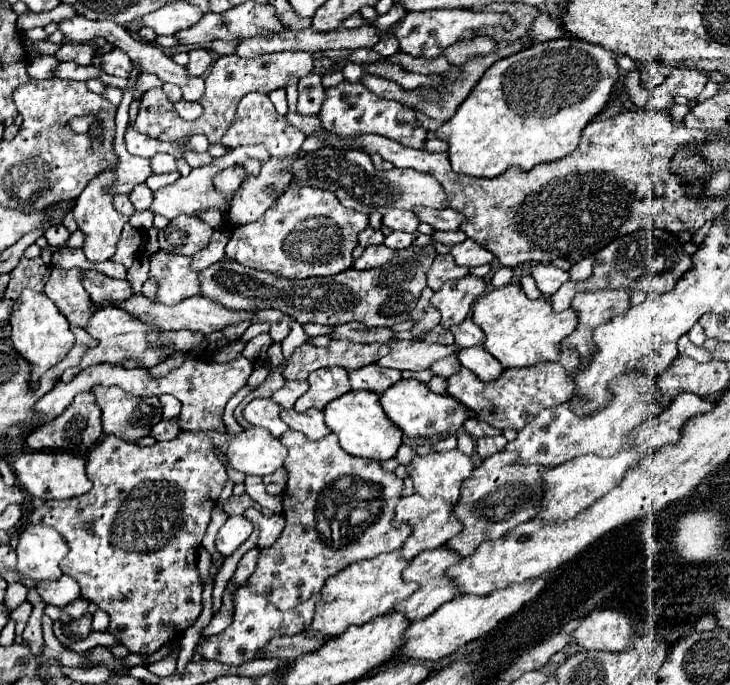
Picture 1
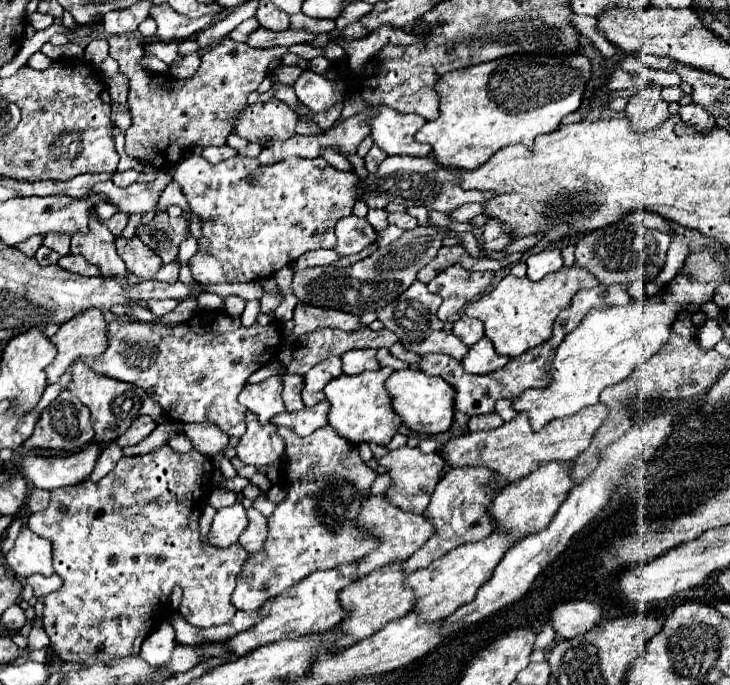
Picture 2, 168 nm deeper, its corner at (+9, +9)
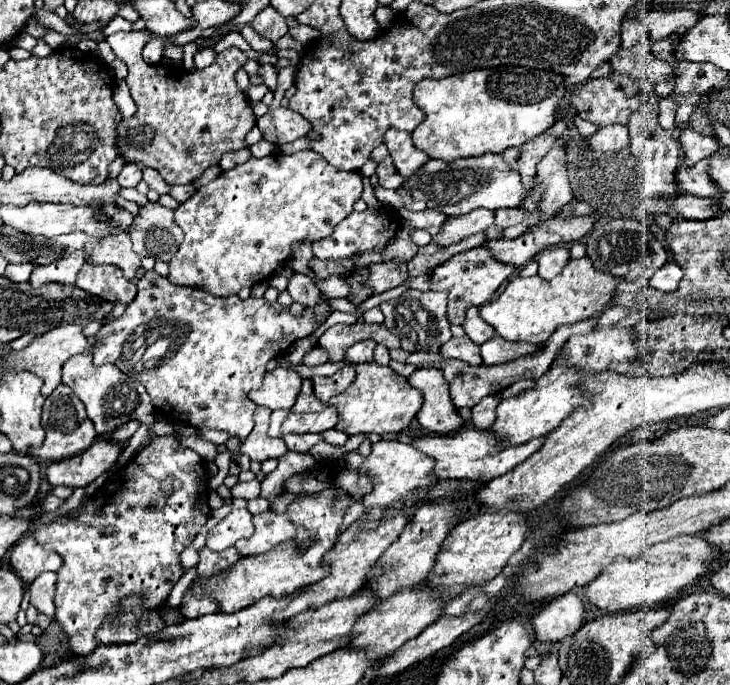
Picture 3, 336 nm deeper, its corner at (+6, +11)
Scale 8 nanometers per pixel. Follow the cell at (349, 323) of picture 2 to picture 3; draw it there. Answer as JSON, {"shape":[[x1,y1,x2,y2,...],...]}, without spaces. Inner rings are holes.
{"shape":[[294,274,294,276,290,278,286,290,288,290,290,296,292,296,296,302,300,302,302,306,314,308,318,320,324,320,324,318,332,312,332,308,330,308,326,302,322,302,320,292,318,292,318,286,314,284,314,280,308,278,308,276,304,276,304,274]]}

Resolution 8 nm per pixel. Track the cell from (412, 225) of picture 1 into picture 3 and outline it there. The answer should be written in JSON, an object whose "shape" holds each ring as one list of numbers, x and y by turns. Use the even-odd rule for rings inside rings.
{"shape":[[400,210,400,216,410,222,414,228,424,228,428,230,432,236,436,236,442,230,442,224,446,222,448,216,442,216,442,212,434,212,434,210,422,210,422,212,408,212,408,210]]}

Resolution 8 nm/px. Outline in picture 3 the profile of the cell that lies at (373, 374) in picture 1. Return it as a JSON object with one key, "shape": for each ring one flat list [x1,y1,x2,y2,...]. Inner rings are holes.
{"shape":[[364,340,364,342,358,342,354,344,348,352,346,352,346,362,350,364,362,364,362,362,372,362,374,356,374,340]]}

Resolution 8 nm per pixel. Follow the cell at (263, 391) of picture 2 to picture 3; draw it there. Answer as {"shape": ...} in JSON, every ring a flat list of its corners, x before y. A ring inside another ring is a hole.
{"shape":[[280,366,274,372,264,376,264,384,250,392,250,400,258,406,266,406,270,410,278,408,292,408,298,392,300,392,302,378,296,370]]}

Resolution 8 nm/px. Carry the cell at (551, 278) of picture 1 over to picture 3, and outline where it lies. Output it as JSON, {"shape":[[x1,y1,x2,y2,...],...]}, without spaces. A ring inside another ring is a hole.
{"shape":[[554,246,554,248,544,250,538,256,538,266,540,266,538,276,542,276,542,278,558,276,564,270,568,260,570,260,570,250,566,246]]}

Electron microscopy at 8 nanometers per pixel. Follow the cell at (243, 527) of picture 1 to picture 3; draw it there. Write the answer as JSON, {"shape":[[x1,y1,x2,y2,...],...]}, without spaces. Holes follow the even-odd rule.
{"shape":[[246,508,230,512,220,524,216,524,206,540,206,546,214,552,222,552,236,544,240,538,250,538,254,532,252,514]]}

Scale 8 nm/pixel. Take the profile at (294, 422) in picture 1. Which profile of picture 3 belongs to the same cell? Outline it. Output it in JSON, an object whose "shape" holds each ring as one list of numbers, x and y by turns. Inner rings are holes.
{"shape":[[328,406,326,410,318,412,318,414,296,414,290,412,290,416,286,418,286,422,282,424,282,432,294,432,294,434,306,434,306,432,314,432,314,434,322,434,324,430,334,428,338,422,338,412,334,406]]}

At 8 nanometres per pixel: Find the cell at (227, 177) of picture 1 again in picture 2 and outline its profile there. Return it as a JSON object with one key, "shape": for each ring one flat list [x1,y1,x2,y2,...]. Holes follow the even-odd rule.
{"shape":[[193,152,173,166,173,178,181,186,191,210,203,222,203,238,199,240,199,252,189,260,193,278,203,284,217,282,253,282,265,280,283,266,293,264,299,256,317,248,335,246,335,224,339,218,353,212,355,206,355,172,341,172,329,166,323,158,287,158,271,166,259,166,255,158,233,156,219,164,209,164,205,158],[255,172,257,182,247,184,243,178]]}

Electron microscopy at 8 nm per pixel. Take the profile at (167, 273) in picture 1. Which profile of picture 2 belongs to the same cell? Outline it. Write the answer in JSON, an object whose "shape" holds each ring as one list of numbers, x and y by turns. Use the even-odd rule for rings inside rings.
{"shape":[[137,236,131,240,125,238,117,238,117,252,123,258,127,270,135,276,139,276,141,280,153,280,155,274,159,272,159,268,163,266,161,258,147,248]]}

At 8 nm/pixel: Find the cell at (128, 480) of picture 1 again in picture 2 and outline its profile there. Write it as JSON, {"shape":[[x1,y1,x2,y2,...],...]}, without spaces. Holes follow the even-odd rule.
{"shape":[[163,446,145,456,123,456,115,470,103,476,99,484,87,478,81,484,53,490,49,506,29,516,27,526,35,534,51,540,53,568,63,578,61,590,45,598,43,612,45,632,59,658,89,666,139,656,143,640,167,618,169,596,175,586,183,588,179,612,193,626,209,628,233,618,235,606,231,604,231,594,235,590,235,578,249,554,239,544,224,549,204,545,197,520,193,520,193,490,207,490,213,480,213,470,211,458,197,450,179,454,171,446]]}

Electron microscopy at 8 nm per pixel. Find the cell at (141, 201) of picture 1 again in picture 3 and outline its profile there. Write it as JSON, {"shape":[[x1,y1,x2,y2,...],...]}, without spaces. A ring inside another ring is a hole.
{"shape":[[126,164,118,176,120,186,136,186,142,180,142,170,136,164]]}

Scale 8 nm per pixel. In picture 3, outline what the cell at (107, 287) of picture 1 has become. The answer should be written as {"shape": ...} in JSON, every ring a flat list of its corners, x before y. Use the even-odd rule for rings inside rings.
{"shape":[[80,250,72,252,66,258,60,258,48,266,36,266,32,276,30,276,30,284,34,284,34,288,40,288,42,284,48,282,56,282,56,284,74,284,76,282,76,274,84,264,84,254]]}

